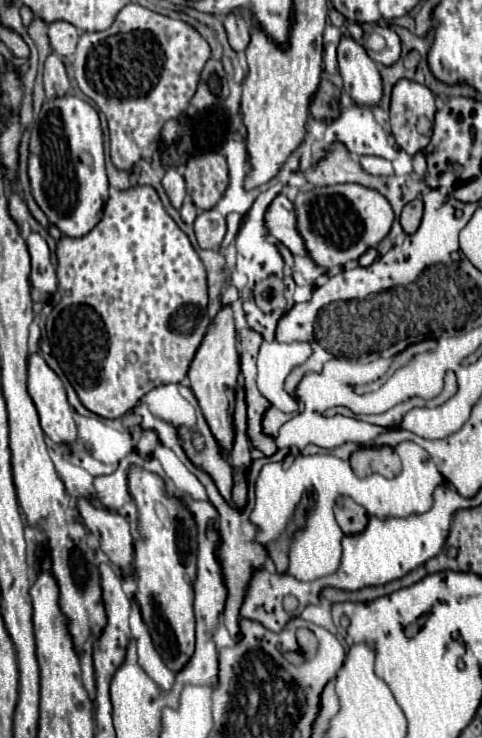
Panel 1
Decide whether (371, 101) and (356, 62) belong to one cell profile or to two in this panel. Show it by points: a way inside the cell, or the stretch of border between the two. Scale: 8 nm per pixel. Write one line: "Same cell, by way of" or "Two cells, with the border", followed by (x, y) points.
Same cell, by way of (363, 95)

